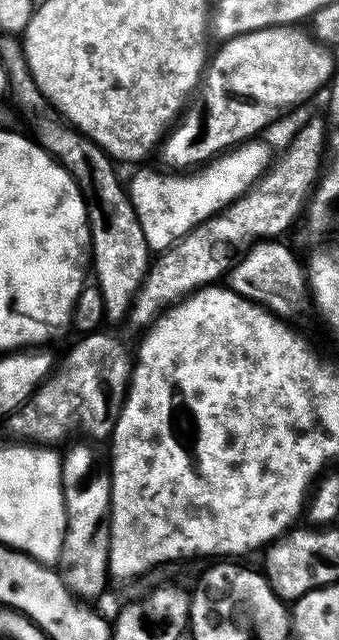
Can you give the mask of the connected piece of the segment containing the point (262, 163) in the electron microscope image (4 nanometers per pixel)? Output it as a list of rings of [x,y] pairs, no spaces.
[[[251,140],[210,159],[197,172],[171,173],[174,182],[170,182],[170,194],[178,198],[178,206],[182,206],[182,210],[166,210],[166,214],[158,214],[158,222],[150,222],[150,214],[142,210],[139,215],[142,230],[150,230],[150,238],[162,238],[162,242],[180,241],[189,230],[195,230],[200,225],[198,214],[207,214],[209,218],[213,218],[214,215],[222,213],[226,207],[249,194],[271,165],[269,148],[262,140]]]

